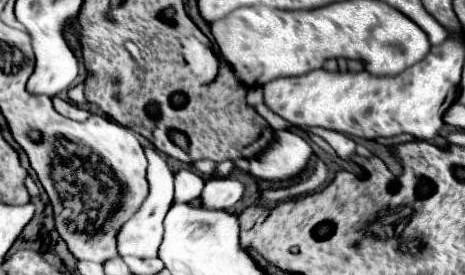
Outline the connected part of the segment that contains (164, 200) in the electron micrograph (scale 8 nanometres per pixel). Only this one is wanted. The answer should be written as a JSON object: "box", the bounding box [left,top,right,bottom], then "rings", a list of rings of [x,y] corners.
{"box":[116,149,174,259],"rings":[[[146,149],[146,157],[148,157],[147,180],[149,183],[148,197],[144,199],[144,203],[140,205],[140,209],[120,227],[118,235],[116,235],[116,245],[118,245],[118,253],[122,257],[126,255],[134,255],[140,259],[148,259],[148,257],[156,257],[158,255],[158,247],[162,241],[162,221],[172,205],[172,197],[174,197],[174,173],[168,169],[166,159],[154,149]]]}

